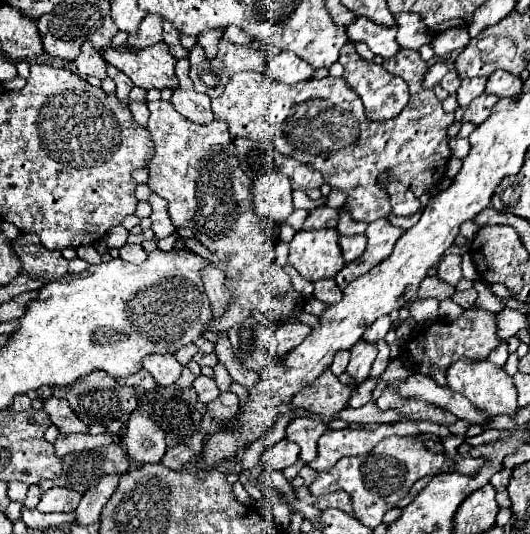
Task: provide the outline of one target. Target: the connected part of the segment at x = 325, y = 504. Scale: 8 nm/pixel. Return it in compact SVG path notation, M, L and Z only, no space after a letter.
M345 491L327 493L327 495L323 495L323 497L313 499L313 503L315 503L315 507L317 507L317 509L338 508L350 514L352 517L355 517L351 505L351 499Z

